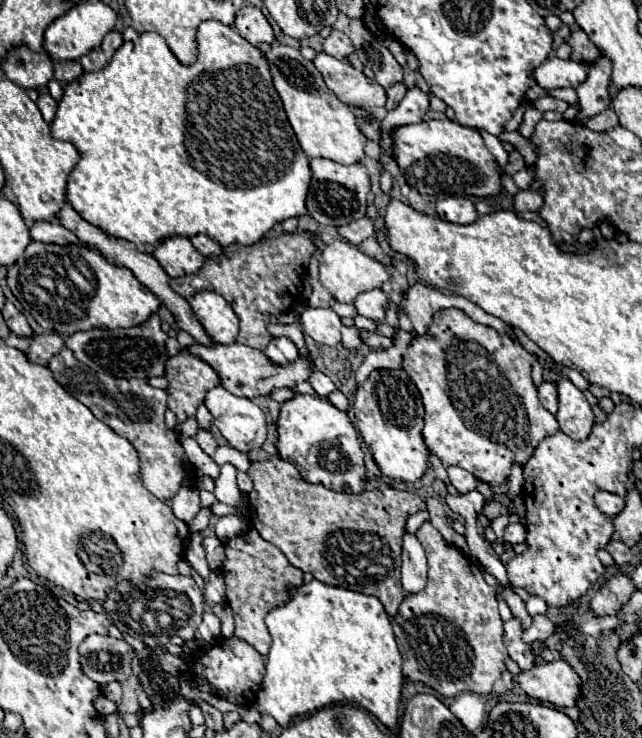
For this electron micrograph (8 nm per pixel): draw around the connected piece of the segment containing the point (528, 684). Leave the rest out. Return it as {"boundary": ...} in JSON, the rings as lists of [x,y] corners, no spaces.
{"boundary":[[[555,659],[553,663],[535,663],[531,669],[521,671],[515,677],[515,683],[529,697],[557,707],[575,705],[579,695],[579,677],[563,659]]]}

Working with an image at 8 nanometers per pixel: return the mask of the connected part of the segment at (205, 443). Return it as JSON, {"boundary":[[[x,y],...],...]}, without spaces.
{"boundary":[[[199,429],[199,431],[197,431],[197,435],[195,435],[195,439],[197,439],[199,447],[201,447],[207,455],[213,455],[213,453],[215,453],[215,449],[219,447],[219,445],[217,445],[217,441],[213,439],[213,435],[211,435],[211,431],[209,431],[209,429]]]}

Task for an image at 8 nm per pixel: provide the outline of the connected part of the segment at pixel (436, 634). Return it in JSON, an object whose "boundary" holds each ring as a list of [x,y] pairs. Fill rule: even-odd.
{"boundary":[[[429,521],[415,535],[427,555],[429,579],[423,591],[405,595],[399,613],[391,617],[403,657],[403,675],[433,687],[443,697],[461,691],[487,695],[501,677],[507,657],[495,591],[485,583],[481,567],[449,545]]]}

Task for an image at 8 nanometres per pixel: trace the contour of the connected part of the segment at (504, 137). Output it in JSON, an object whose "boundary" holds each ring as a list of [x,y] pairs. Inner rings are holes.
{"boundary":[[[517,131],[502,132],[499,135],[499,139],[501,139],[501,141],[509,141],[509,143],[523,155],[523,159],[525,159],[527,165],[531,165],[531,163],[535,161],[535,145],[531,143],[531,139],[521,137]]]}

